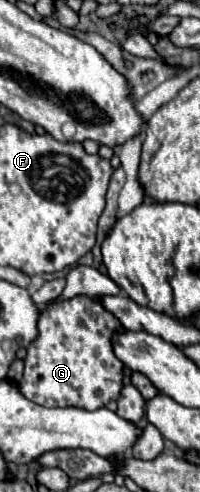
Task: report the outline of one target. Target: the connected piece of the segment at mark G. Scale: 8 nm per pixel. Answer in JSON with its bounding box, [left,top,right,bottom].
[17,294,125,408]

